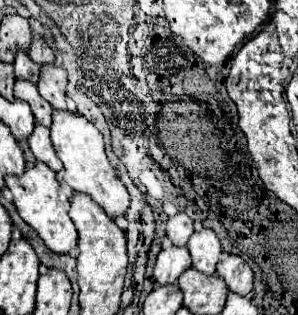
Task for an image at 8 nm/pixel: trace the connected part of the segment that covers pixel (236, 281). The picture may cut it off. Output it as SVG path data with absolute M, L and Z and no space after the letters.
M223 255L217 267L217 277L221 277L229 291L235 291L247 297L253 291L253 271L251 267L237 255Z

